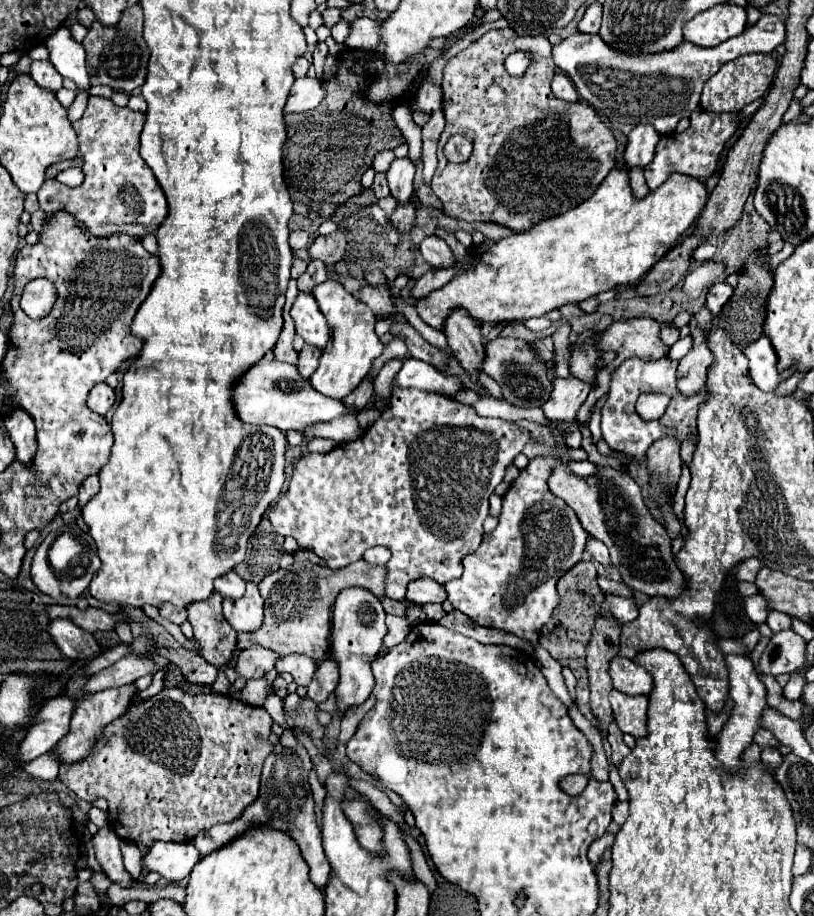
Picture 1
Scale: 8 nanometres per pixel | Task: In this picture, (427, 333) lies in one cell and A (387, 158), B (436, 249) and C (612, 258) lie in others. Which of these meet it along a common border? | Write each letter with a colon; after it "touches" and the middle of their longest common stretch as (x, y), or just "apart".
A: apart
B: apart
C: touches (423, 319)

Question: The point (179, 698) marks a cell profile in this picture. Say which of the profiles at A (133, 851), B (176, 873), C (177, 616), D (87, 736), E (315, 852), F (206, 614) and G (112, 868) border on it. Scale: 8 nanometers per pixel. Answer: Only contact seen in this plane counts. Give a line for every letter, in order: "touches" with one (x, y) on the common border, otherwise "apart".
A: touches (129, 841)
B: touches (168, 840)
C: apart
D: touches (97, 738)
E: touches (247, 806)
F: touches (220, 693)
G: touches (114, 832)

